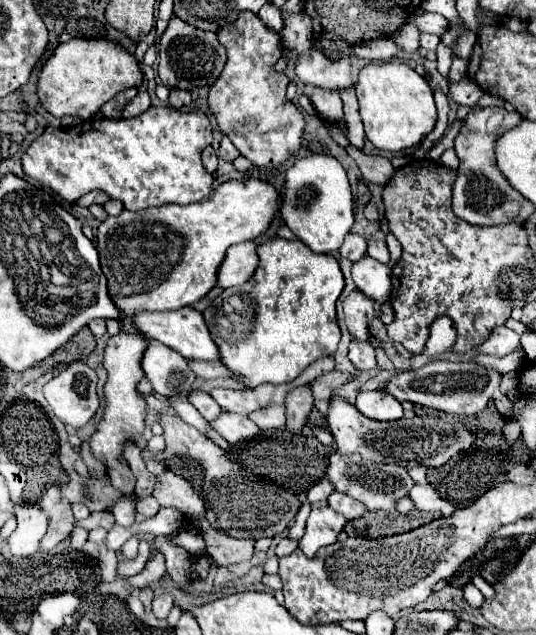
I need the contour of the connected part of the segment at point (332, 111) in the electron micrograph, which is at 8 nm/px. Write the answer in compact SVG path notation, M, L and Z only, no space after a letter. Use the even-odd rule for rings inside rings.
M315 87L313 95L311 95L311 103L313 109L317 113L317 117L323 121L323 125L327 127L331 139L341 145L347 147L349 137L345 133L345 121L343 121L343 103L339 93L335 93L333 89L319 89Z

